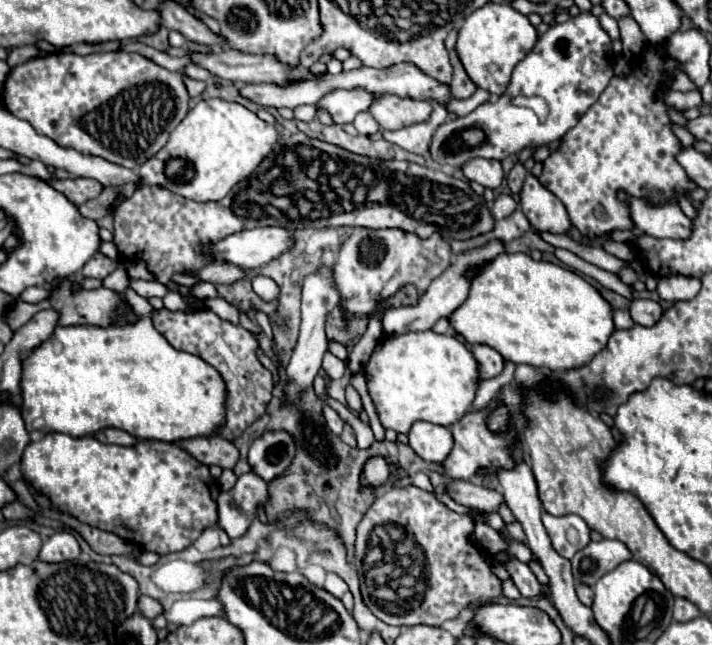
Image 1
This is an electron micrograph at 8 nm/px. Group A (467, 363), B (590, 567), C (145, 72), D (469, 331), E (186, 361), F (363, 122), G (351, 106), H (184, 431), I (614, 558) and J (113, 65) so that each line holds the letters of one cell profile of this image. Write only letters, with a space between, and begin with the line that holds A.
A
B I
C J
D
E H
F
G

